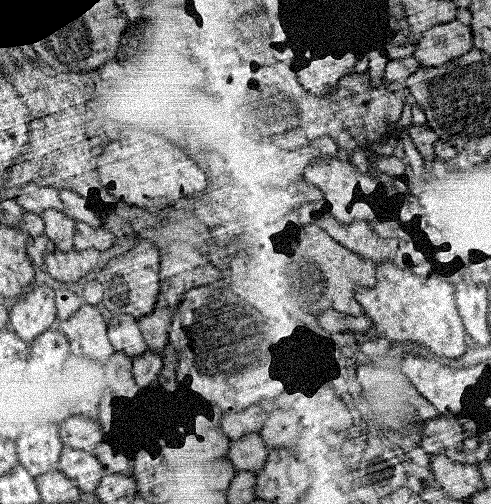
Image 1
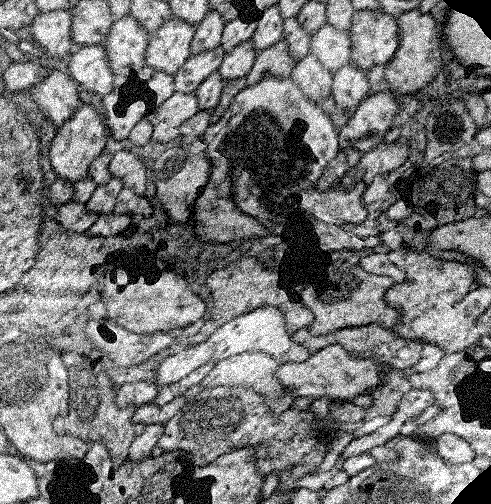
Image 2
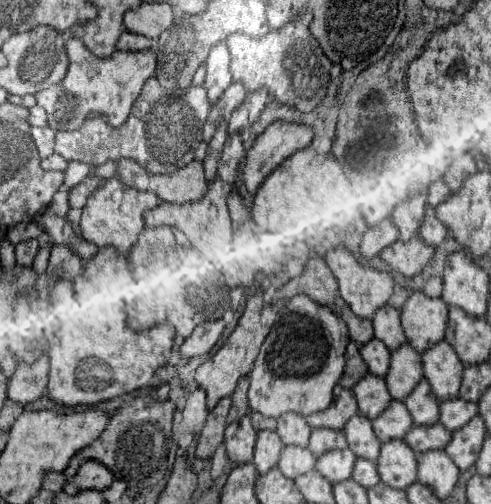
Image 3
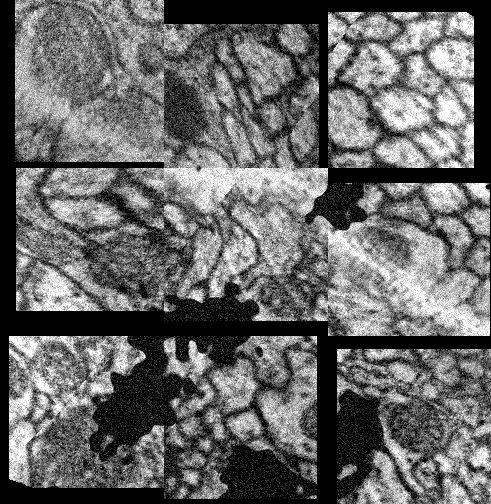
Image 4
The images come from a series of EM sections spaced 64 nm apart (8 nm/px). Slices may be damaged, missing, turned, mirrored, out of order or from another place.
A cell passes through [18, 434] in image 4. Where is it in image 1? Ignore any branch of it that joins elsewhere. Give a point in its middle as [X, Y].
[449, 41]

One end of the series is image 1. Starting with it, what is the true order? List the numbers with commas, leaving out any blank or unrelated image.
1, 2, 3, 4

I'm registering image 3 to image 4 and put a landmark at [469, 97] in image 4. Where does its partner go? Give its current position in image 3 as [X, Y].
[472, 429]

